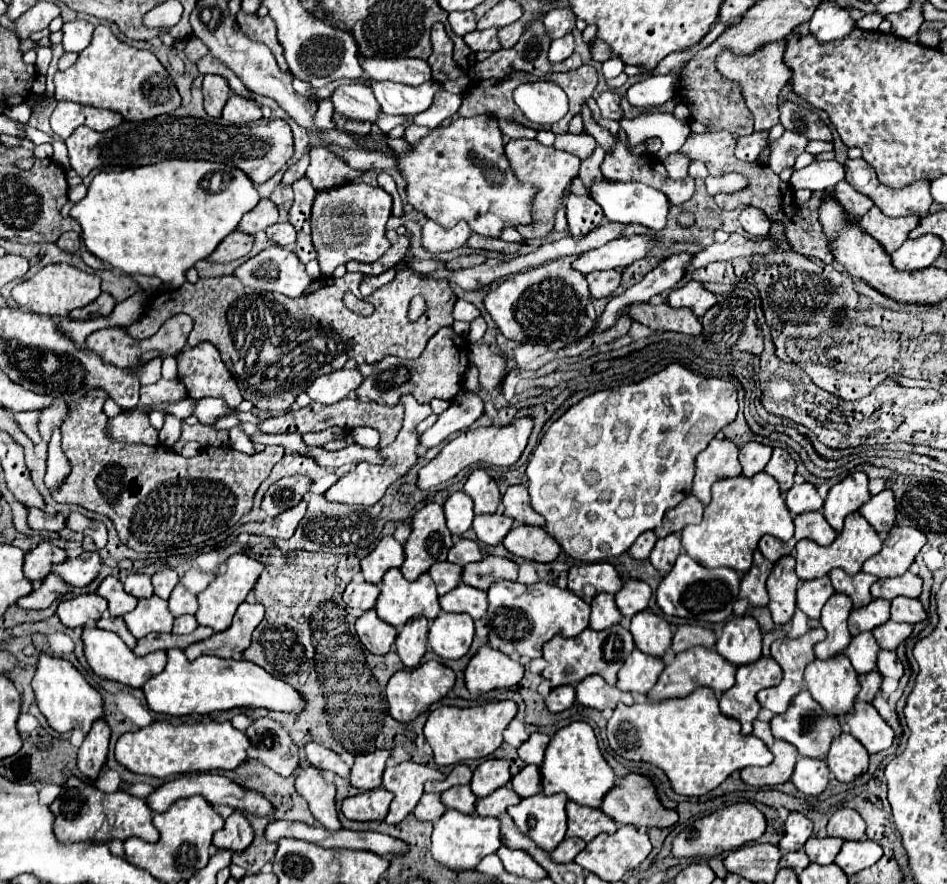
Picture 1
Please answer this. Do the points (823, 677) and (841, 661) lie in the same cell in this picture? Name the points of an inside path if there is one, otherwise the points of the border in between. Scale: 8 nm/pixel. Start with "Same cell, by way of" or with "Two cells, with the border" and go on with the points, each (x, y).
Same cell, by way of (837, 675)

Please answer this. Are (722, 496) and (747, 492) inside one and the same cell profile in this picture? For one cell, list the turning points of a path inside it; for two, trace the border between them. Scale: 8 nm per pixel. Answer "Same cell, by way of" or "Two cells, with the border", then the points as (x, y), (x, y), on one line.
Same cell, by way of (747, 496)

